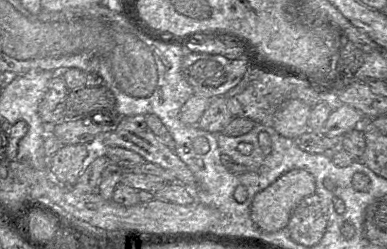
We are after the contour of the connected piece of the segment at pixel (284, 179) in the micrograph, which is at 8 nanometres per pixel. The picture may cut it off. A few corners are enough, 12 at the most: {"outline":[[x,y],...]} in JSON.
{"outline":[[293,169],[254,197],[250,216],[268,233],[285,229],[316,180]]}

